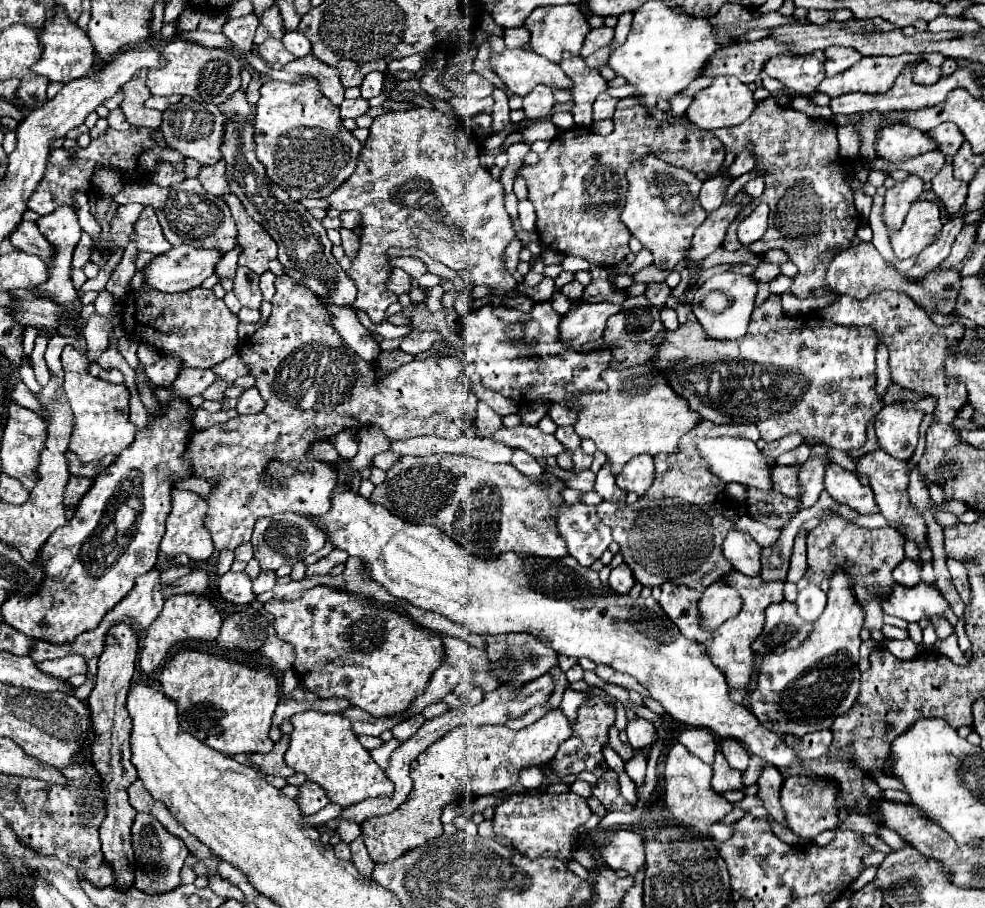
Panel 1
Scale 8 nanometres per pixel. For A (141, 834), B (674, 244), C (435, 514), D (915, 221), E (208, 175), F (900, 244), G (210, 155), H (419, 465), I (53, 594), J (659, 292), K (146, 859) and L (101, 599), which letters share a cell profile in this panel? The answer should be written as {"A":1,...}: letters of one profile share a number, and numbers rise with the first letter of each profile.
{"A":1,"B":2,"C":3,"D":4,"E":5,"F":4,"G":6,"H":3,"I":7,"J":8,"K":1,"L":7}

